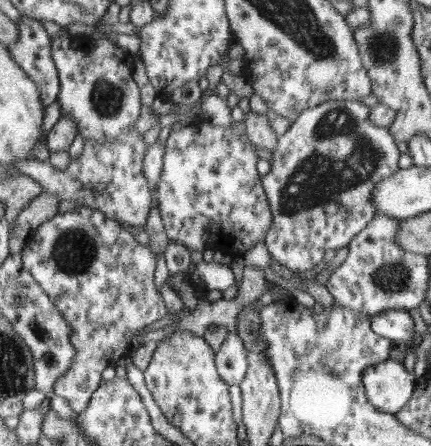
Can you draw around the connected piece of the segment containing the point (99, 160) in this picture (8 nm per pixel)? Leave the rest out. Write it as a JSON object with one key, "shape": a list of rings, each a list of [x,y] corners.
{"shape":[[[133,126],[112,144],[84,140],[80,157],[70,158],[65,170],[56,170],[50,161],[38,162],[34,159],[18,159],[16,170],[19,174],[39,181],[42,192],[58,195],[60,202],[70,200],[80,206],[82,199],[87,208],[102,210],[110,218],[126,222],[130,226],[144,227],[150,212],[150,188],[145,174],[142,174],[142,160],[146,148],[144,141],[144,137],[140,137]]]}

